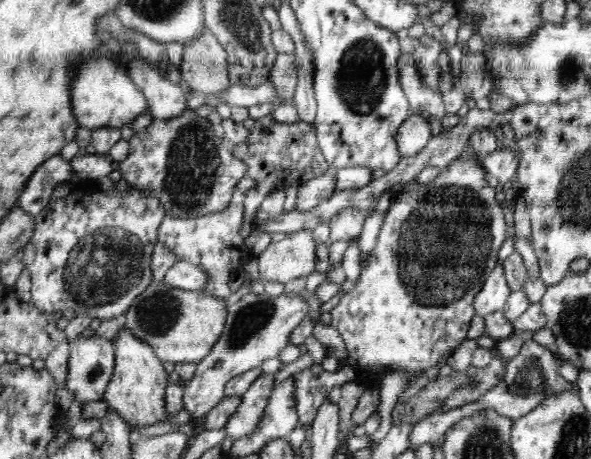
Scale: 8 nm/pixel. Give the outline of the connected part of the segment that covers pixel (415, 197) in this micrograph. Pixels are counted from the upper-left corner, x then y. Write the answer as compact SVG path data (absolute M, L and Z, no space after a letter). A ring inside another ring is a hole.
M465 154L460 155L456 161L452 161L448 167L444 170L440 170L439 176L431 183L431 184L416 184L415 181L409 182L408 184L404 185L403 187L399 188L399 191L394 195L394 199L392 201L392 205L384 213L384 222L382 228L380 229L380 234L378 235L377 245L375 249L372 251L372 254L366 259L361 261L361 269L362 272L360 273L360 277L357 283L348 291L348 293L344 293L341 295L340 302L330 311L331 314L331 325L334 329L338 330L338 333L344 339L344 343L346 344L346 353L348 357L346 357L345 363L342 363L342 366L350 366L350 368L357 371L355 378L353 381L356 383L362 383L362 387L364 389L375 389L382 385L382 381L384 381L384 377L388 375L388 373L394 373L394 371L426 371L435 365L438 365L442 359L447 359L450 355L460 346L463 340L466 339L466 333L468 333L468 329L470 329L470 321L474 317L475 309L473 308L474 297L478 295L480 289L484 287L484 283L486 279L490 276L490 273L496 269L498 265L498 251L500 251L500 247L504 245L504 241L506 241L506 237L508 237L508 226L509 221L507 221L508 216L504 213L502 203L498 202L494 195L499 188L494 188L488 186L488 182L484 180L484 172L482 168L472 158L468 158Z

